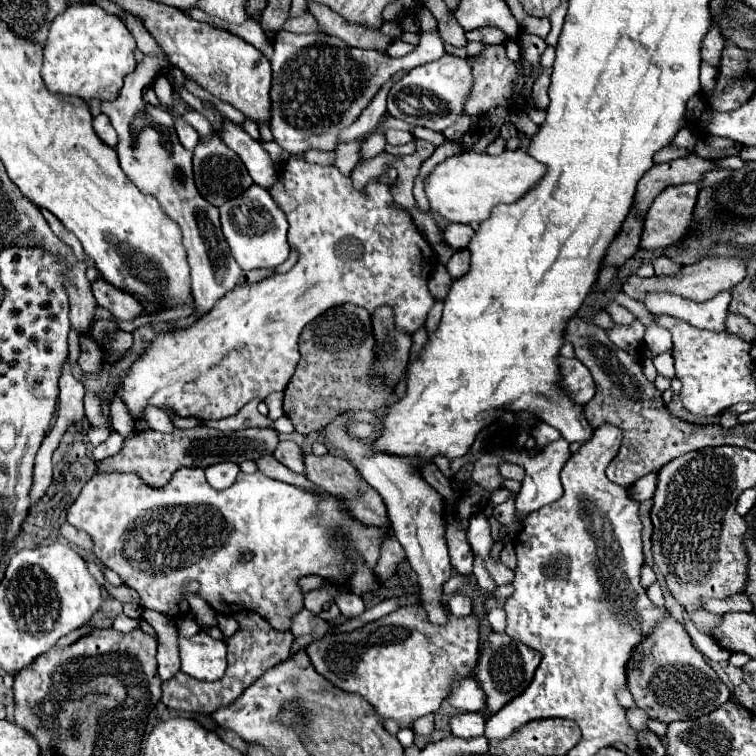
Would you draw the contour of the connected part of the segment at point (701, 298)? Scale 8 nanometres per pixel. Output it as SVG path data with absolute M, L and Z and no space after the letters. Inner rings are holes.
M703 258L701 262L693 264L693 266L685 266L681 268L677 274L673 276L651 276L651 278L641 278L637 274L629 276L629 280L623 284L623 292L639 302L645 302L645 296L649 292L671 292L677 296L683 296L687 300L693 302L705 302L711 300L713 296L717 296L719 292L725 292L729 288L733 288L735 284L739 284L745 278L745 266L743 262L739 262L737 258Z

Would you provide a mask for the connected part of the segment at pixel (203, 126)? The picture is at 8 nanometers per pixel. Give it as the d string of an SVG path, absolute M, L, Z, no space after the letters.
M189 110L187 114L183 114L183 120L187 120L201 136L207 136L207 134L213 134L215 132L213 126L209 124L209 120L203 114L199 114L197 110Z

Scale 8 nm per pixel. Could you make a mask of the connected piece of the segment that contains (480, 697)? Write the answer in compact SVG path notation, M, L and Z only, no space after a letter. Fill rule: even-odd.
M471 676L455 682L451 688L451 694L449 694L449 702L457 712L483 710L485 700L487 700L487 696L485 696L483 688Z

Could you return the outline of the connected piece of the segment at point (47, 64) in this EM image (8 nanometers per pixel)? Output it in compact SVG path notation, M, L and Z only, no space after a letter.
M71 4L55 22L51 24L49 38L47 38L47 52L43 58L43 82L49 92L55 94L73 94L83 98L85 102L97 100L115 100L123 86L123 78L135 70L135 38L127 30L125 22L105 12L95 4Z

